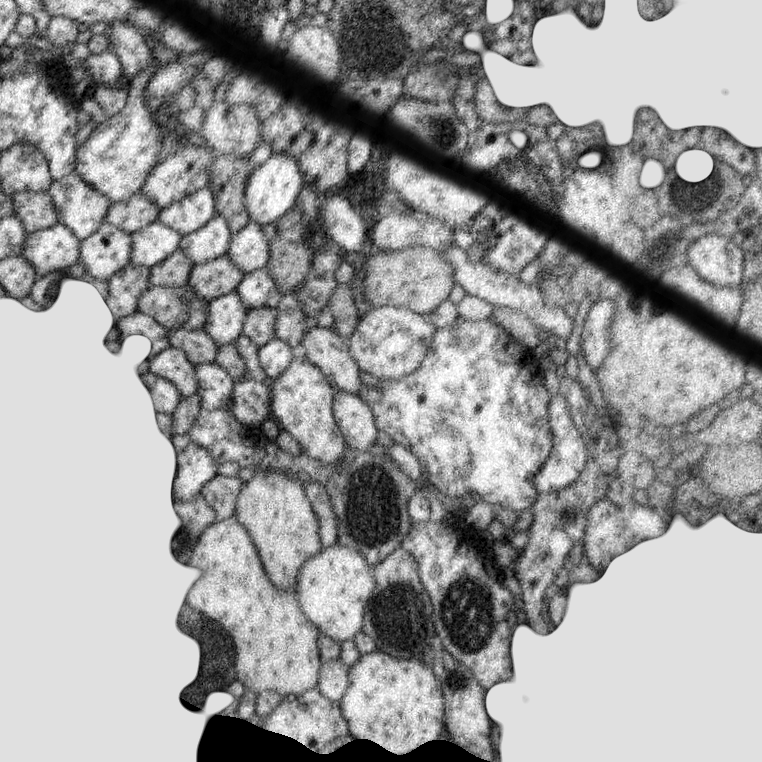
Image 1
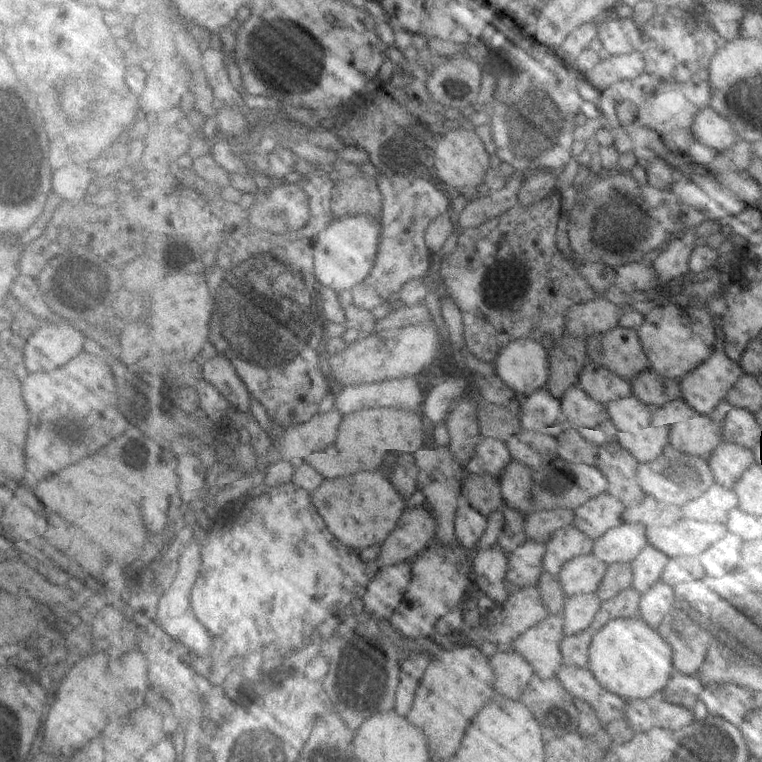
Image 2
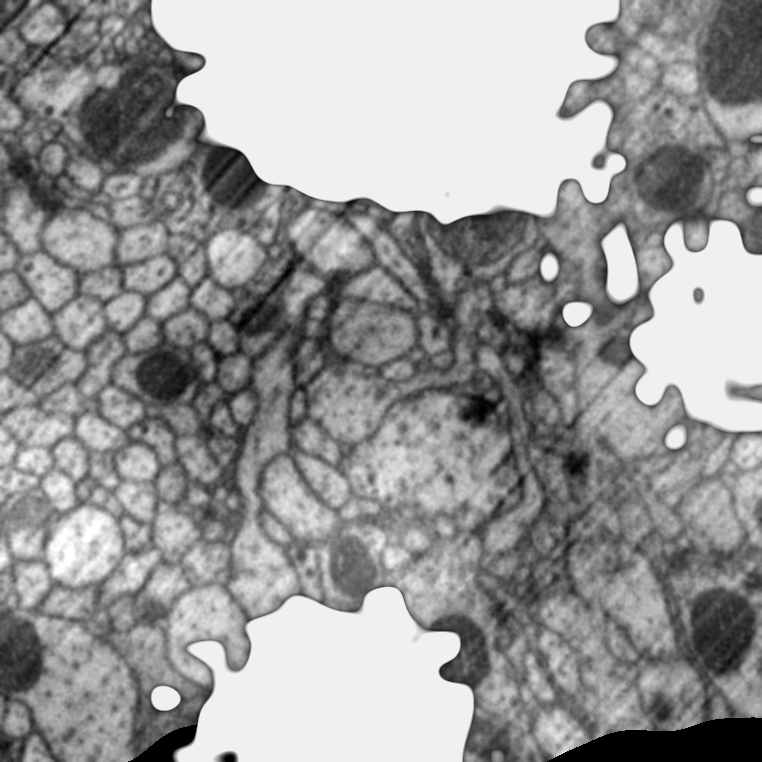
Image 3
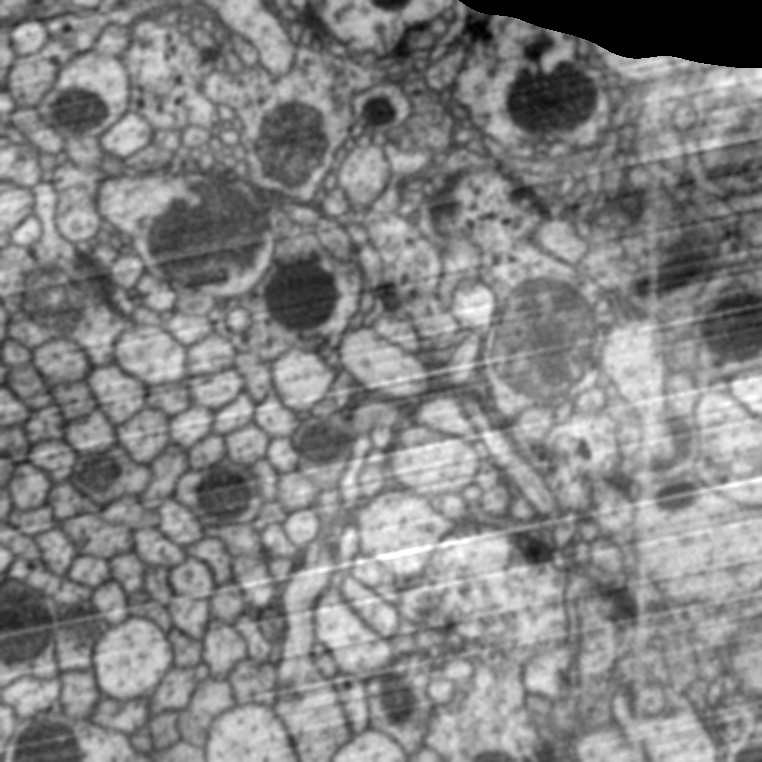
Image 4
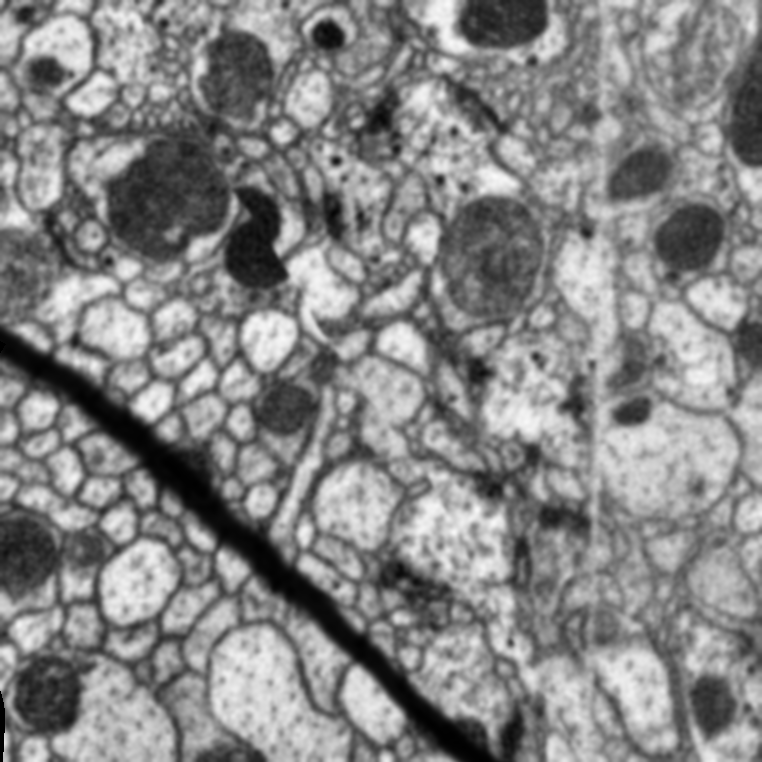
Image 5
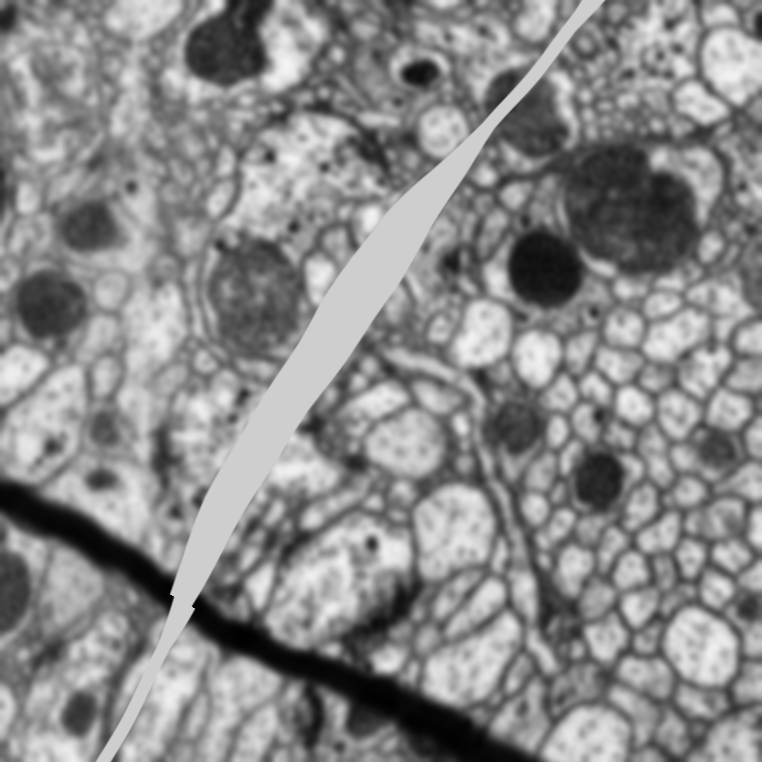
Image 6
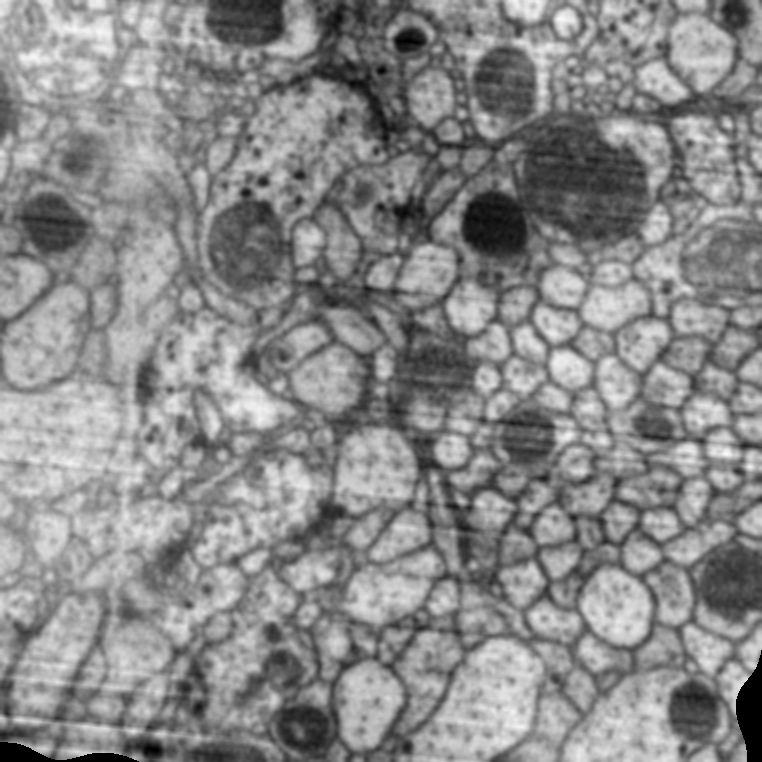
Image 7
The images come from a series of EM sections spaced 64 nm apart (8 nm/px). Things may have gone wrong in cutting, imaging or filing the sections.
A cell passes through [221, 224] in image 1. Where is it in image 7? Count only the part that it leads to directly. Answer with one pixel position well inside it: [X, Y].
[527, 344]

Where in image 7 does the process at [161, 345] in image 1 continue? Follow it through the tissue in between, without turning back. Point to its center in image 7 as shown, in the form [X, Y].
[575, 466]

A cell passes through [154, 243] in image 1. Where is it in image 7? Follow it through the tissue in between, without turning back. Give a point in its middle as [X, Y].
[567, 368]

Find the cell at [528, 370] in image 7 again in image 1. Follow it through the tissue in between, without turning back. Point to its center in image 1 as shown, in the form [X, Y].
[213, 280]

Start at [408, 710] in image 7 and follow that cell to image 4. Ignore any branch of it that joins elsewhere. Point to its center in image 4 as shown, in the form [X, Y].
[308, 704]

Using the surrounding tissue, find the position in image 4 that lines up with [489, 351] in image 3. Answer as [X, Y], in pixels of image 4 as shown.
[545, 489]

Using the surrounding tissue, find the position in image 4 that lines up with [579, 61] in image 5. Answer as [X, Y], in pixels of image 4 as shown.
[632, 150]

